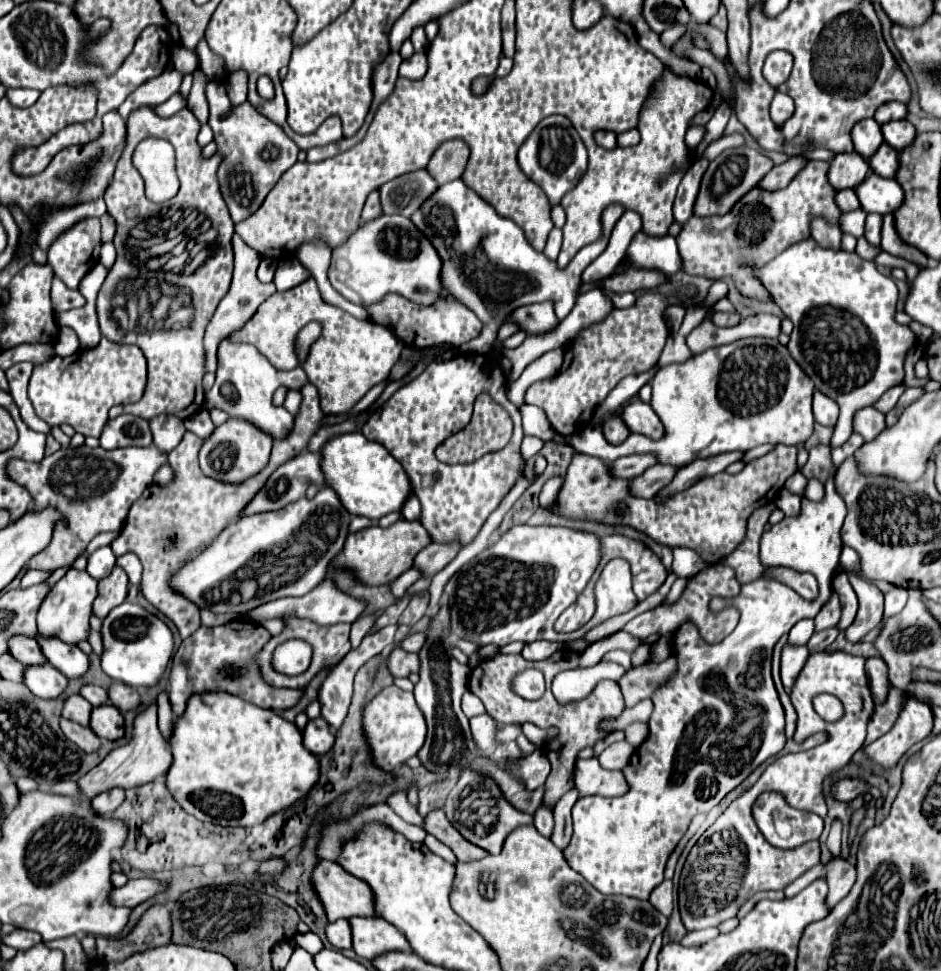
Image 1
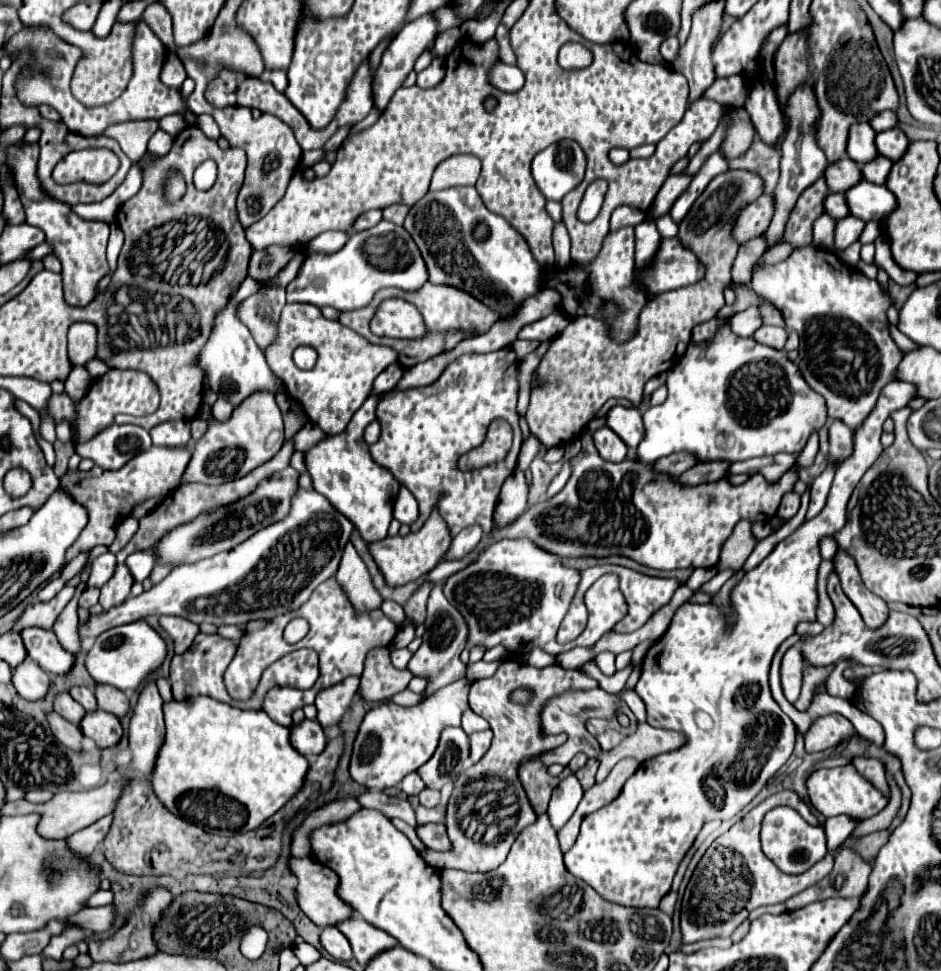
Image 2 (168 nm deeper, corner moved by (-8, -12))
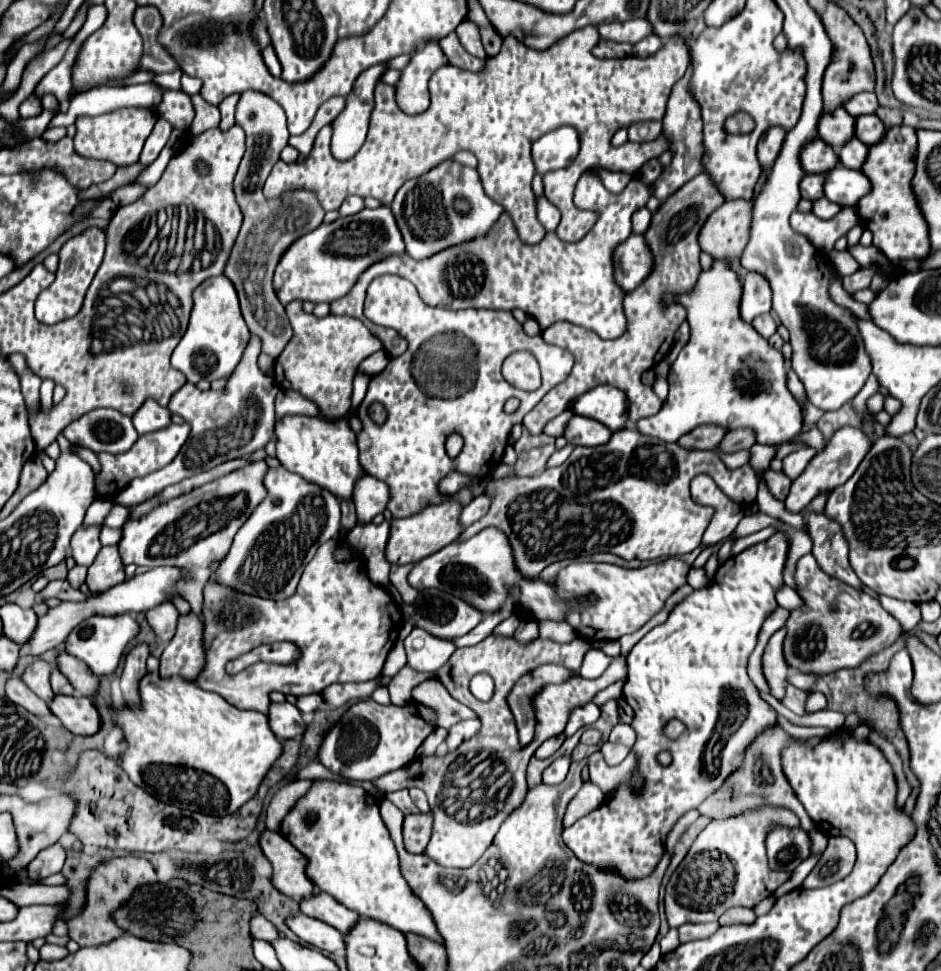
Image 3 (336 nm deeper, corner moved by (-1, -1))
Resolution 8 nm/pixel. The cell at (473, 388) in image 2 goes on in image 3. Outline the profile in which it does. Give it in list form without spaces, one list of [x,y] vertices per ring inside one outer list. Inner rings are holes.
[[[379,276],[369,284],[365,298],[365,316],[379,326],[397,330],[403,338],[407,338],[409,348],[403,356],[391,358],[387,368],[371,378],[365,400],[357,408],[357,416],[363,422],[363,430],[357,434],[361,466],[369,476],[389,484],[393,498],[389,500],[387,508],[391,510],[393,518],[413,516],[419,510],[431,504],[441,504],[445,500],[457,500],[461,506],[467,506],[473,500],[471,488],[465,486],[455,494],[443,494],[439,490],[441,480],[453,470],[471,478],[489,476],[491,470],[503,458],[511,428],[517,422],[521,422],[523,416],[553,386],[557,386],[571,374],[573,356],[563,348],[545,344],[541,336],[529,338],[511,312],[473,310],[473,308],[445,310],[445,308],[425,306],[415,286],[401,276]],[[449,332],[469,338],[473,348],[477,350],[477,380],[465,394],[457,398],[429,398],[415,382],[411,372],[411,362],[415,352],[429,338]],[[517,350],[531,352],[539,362],[543,384],[535,392],[519,390],[501,376],[503,360]],[[509,398],[519,398],[521,402],[513,414],[507,414],[503,410]],[[375,402],[383,404],[383,408],[387,410],[387,420],[383,424],[373,422],[367,414],[369,406]],[[451,434],[459,434],[465,440],[463,450],[455,458],[447,456],[445,450],[445,442]]]

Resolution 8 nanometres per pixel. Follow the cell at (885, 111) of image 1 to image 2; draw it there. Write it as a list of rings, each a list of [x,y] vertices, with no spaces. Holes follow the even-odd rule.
[[[882,111],[870,121],[870,127],[878,133],[878,131],[886,131],[886,129],[896,127],[896,123],[898,123],[898,119],[896,119],[894,111]]]

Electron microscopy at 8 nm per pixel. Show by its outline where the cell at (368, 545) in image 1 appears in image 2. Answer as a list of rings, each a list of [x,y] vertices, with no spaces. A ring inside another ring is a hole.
[[[434,508],[420,531],[408,533],[404,537],[402,535],[386,537],[384,541],[372,543],[370,553],[372,553],[378,569],[384,573],[386,583],[390,587],[398,587],[408,581],[416,581],[416,579],[424,577],[428,571],[432,571],[444,559],[444,553],[450,549],[450,543],[452,543],[450,529],[448,529],[446,521],[440,517],[438,510]]]

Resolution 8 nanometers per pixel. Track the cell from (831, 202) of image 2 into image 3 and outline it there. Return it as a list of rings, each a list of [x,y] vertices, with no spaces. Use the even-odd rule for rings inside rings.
[[[807,174],[807,176],[801,180],[801,198],[817,200],[817,198],[825,196],[825,192],[823,192],[823,182],[825,182],[825,176],[823,176],[823,174]]]

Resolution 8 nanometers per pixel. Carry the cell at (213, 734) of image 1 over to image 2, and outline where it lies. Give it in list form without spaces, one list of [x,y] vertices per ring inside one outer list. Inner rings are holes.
[[[190,695],[184,701],[164,703],[166,737],[152,771],[152,789],[166,809],[184,821],[198,825],[212,835],[238,835],[256,829],[272,817],[290,797],[294,797],[308,771],[304,755],[296,753],[288,741],[288,729],[270,721],[264,711],[242,711],[212,697]]]

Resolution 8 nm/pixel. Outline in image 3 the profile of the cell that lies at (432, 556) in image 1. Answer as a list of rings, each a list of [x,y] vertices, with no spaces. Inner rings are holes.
[[[481,494],[481,496],[473,498],[473,502],[471,502],[469,506],[463,508],[463,512],[461,512],[461,516],[459,516],[459,524],[461,524],[463,528],[467,528],[467,526],[471,526],[473,522],[477,522],[487,510],[489,510],[489,498],[487,498],[485,494]]]

